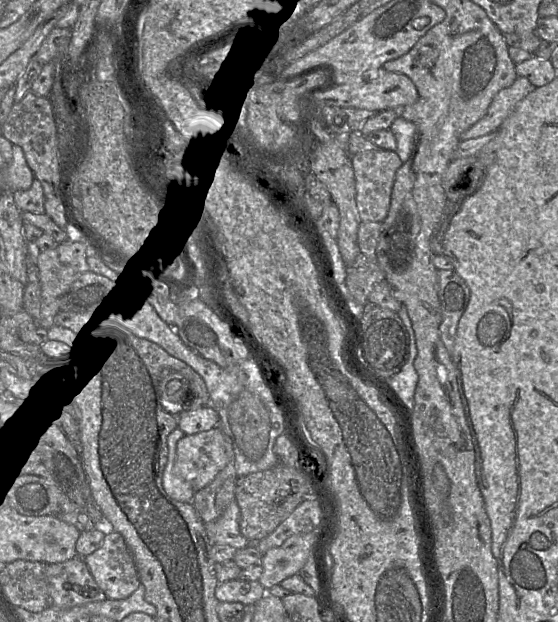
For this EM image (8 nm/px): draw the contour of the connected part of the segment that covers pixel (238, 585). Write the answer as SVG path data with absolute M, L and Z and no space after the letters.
M229 580L219 583L215 596L219 602L240 602L243 605L255 604L266 591L259 581Z

